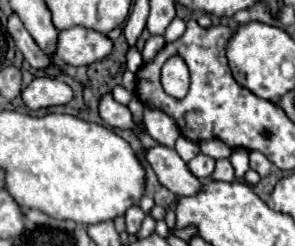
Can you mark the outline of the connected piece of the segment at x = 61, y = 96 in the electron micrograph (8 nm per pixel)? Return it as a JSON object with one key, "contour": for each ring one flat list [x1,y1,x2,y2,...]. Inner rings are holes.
{"contour":[[44,75,32,79,32,83,22,91,22,99,26,107,36,111,54,105,66,105,72,99,72,89,64,81]]}

